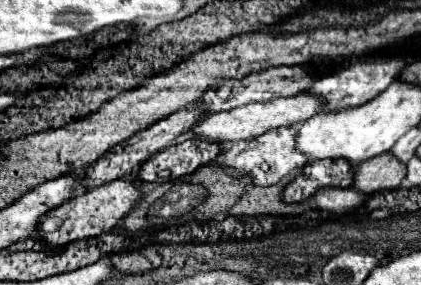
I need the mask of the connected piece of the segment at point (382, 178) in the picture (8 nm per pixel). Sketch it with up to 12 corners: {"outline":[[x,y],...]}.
{"outline":[[388,151],[360,163],[354,185],[362,193],[396,189],[404,163]]}

